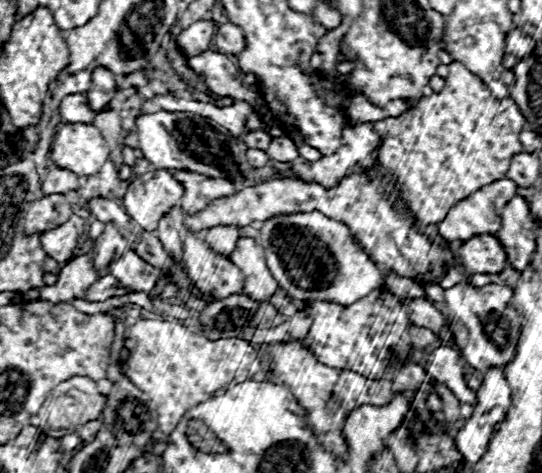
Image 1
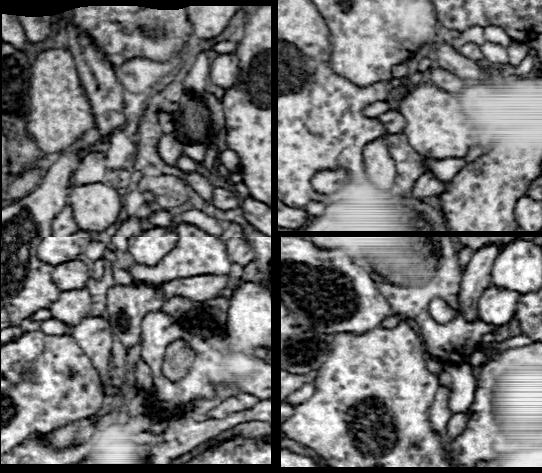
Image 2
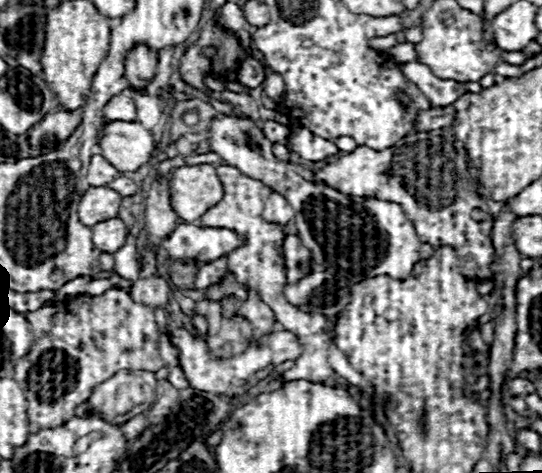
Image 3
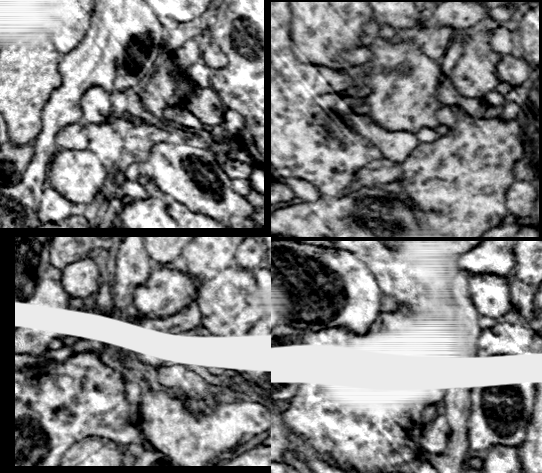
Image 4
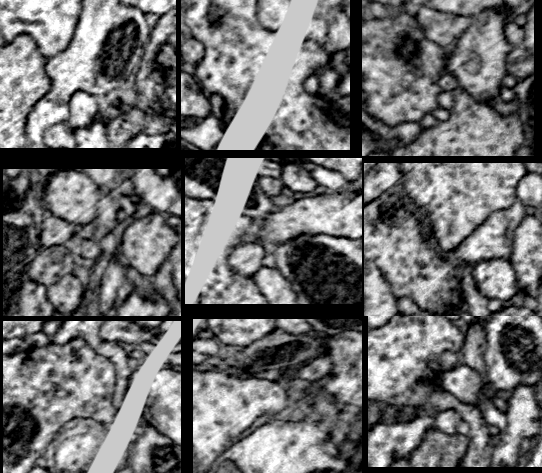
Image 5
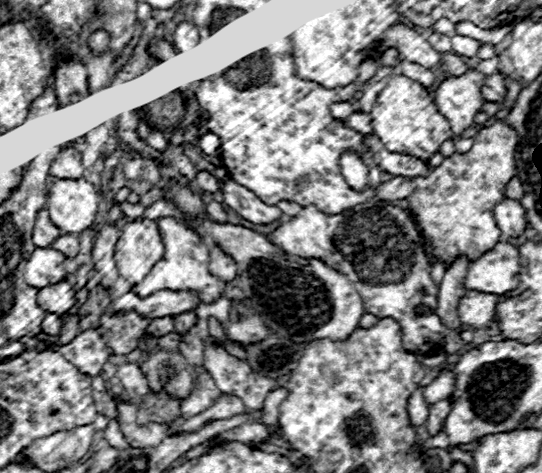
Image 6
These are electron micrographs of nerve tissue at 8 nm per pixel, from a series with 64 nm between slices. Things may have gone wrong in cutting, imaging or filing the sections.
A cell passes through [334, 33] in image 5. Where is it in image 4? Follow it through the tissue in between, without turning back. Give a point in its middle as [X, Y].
[358, 57]

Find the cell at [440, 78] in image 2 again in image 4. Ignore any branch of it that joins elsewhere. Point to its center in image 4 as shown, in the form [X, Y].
[434, 42]

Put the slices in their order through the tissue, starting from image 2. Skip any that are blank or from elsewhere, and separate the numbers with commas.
2, 6, 3, 4, 5, 1

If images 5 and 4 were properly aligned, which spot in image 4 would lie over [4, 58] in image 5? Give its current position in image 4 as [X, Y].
[16, 52]

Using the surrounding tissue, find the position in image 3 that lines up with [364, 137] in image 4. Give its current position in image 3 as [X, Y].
[407, 83]

